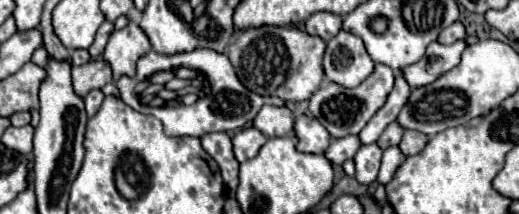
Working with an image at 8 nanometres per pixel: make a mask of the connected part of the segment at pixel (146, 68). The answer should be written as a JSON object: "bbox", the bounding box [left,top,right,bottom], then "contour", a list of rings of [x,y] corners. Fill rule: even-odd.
{"bbox":[116,49,286,137],"contour":[[[196,49],[196,51],[188,51],[188,53],[180,53],[180,55],[160,55],[156,51],[146,53],[140,61],[138,61],[138,73],[136,77],[122,77],[116,87],[120,89],[120,97],[126,105],[130,105],[132,109],[146,113],[146,115],[154,115],[156,119],[162,121],[164,125],[164,133],[168,137],[202,137],[206,133],[212,131],[238,131],[242,127],[246,127],[256,113],[262,109],[262,105],[276,105],[276,107],[284,107],[286,101],[276,99],[276,97],[260,97],[252,91],[248,91],[234,73],[234,67],[230,63],[230,59],[218,51],[212,49]],[[178,67],[188,67],[188,69],[196,69],[202,71],[210,83],[210,93],[200,97],[194,105],[184,105],[184,103],[168,103],[164,107],[150,107],[150,105],[142,105],[138,95],[136,95],[136,85],[140,81],[150,79],[150,75],[158,73],[158,71],[176,71]]]}

